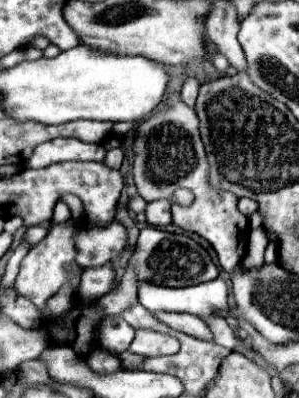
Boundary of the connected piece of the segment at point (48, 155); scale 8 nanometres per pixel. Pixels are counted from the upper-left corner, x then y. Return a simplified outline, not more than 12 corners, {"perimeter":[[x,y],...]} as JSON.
{"perimeter":[[53,138],[39,144],[25,162],[41,168],[65,160],[103,162],[101,144],[77,138]]}

